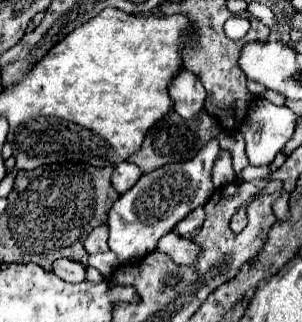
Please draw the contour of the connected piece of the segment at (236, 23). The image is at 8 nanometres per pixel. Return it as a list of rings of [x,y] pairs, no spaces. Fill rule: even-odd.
[[[230,17],[226,23],[224,23],[224,33],[226,35],[242,35],[248,33],[250,29],[250,21],[248,19],[242,19],[242,17]]]

